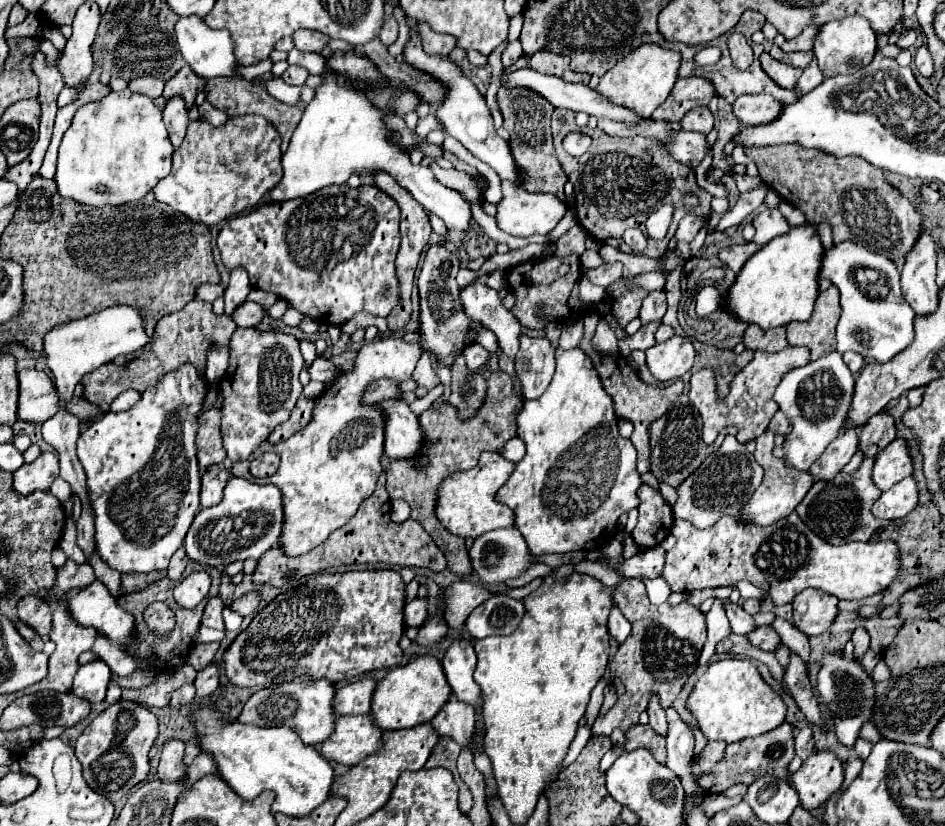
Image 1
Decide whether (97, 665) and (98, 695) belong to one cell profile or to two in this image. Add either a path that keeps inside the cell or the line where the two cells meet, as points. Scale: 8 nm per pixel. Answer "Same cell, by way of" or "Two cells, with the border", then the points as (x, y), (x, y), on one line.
Same cell, by way of (101, 692)

